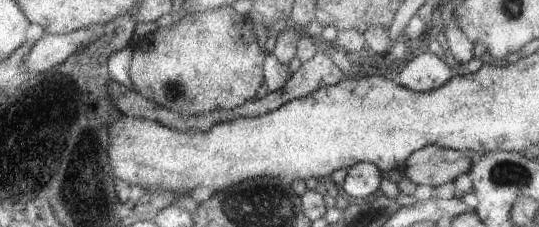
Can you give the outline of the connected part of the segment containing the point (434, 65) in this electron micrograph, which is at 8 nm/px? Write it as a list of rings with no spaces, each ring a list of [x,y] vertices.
[[[428,51],[409,61],[392,81],[417,93],[429,93],[446,85],[453,76],[453,70],[444,59]]]

